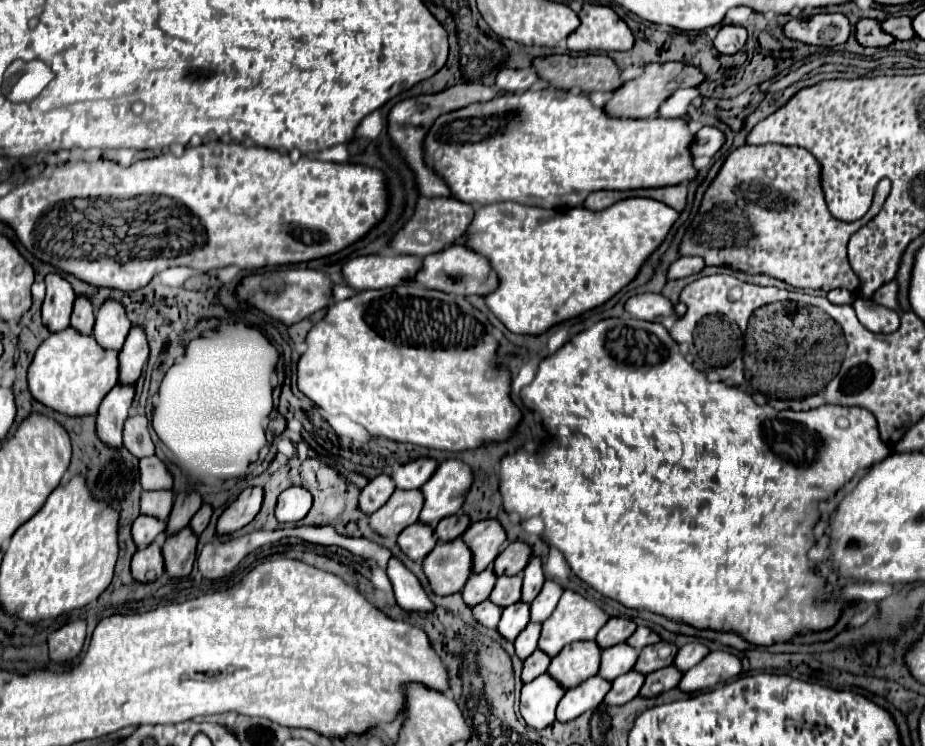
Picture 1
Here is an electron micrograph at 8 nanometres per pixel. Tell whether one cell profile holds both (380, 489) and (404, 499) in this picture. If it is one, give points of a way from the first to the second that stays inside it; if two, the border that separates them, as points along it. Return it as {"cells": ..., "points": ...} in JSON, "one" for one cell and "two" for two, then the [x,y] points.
{"cells":"two","points":[[369,515],[380,510],[397,489]]}

